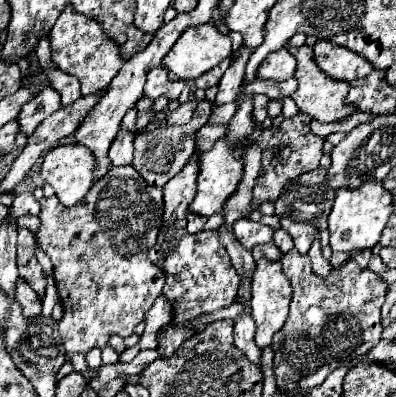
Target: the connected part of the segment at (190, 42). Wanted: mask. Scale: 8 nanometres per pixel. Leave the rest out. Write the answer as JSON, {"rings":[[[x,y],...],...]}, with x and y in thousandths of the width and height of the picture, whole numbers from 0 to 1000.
{"rings":[[[540,60],[475,71],[414,141],[419,171],[465,202],[490,202],[586,141],[581,96]]]}

